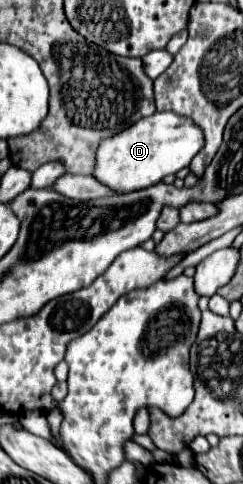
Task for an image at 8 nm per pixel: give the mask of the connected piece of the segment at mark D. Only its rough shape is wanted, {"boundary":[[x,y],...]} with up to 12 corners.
{"boundary":[[154,112],[100,142],[92,176],[116,194],[198,154],[192,120]]}

